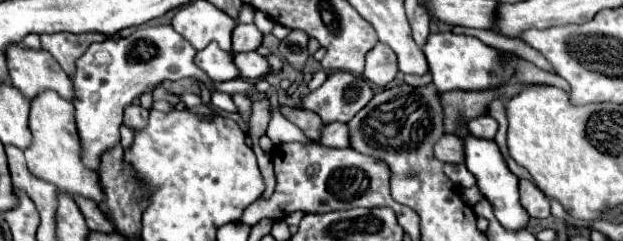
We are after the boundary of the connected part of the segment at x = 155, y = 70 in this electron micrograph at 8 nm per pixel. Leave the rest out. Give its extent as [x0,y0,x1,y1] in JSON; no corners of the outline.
[73,26,209,172]

